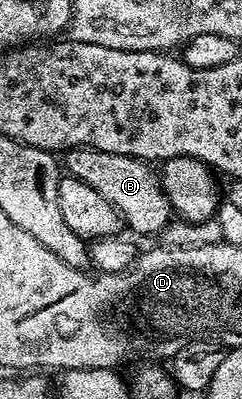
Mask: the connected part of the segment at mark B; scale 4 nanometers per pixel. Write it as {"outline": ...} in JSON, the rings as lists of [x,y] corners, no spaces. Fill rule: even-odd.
{"outline":[[[86,147],[66,150],[65,157],[67,157],[67,165],[65,161],[66,172],[70,176],[83,181],[89,187],[93,187],[93,191],[97,191],[97,195],[101,195],[101,199],[105,199],[118,211],[119,216],[123,219],[124,226],[128,230],[131,228],[135,233],[155,233],[155,235],[159,235],[173,221],[173,210],[167,204],[167,198],[163,196],[160,182],[157,180],[156,170],[154,173],[151,170],[154,168],[148,162],[141,161],[138,157],[113,155],[112,153]]]}

